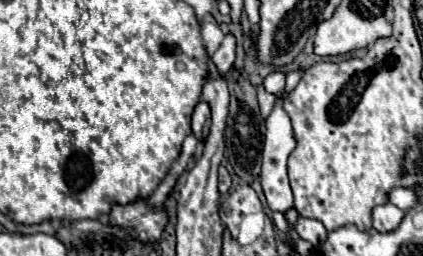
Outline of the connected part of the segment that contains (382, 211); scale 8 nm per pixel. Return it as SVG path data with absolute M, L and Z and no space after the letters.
M381 204L373 208L373 228L379 232L391 232L401 224L401 218L405 216L405 212L393 204Z

